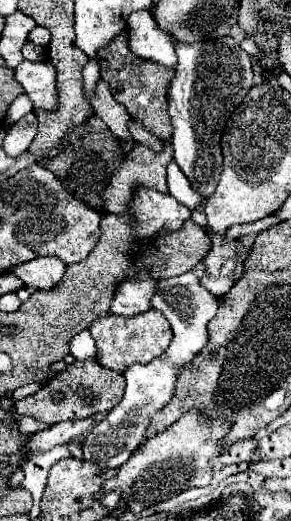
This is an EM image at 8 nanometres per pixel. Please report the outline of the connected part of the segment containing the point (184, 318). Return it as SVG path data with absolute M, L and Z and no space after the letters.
M185 272L157 282L155 294L151 298L151 308L163 312L165 318L169 318L173 338L165 354L147 364L129 366L123 372L125 394L119 406L115 406L115 410L111 410L86 437L83 460L89 460L101 468L119 468L139 448L147 432L151 414L161 410L171 400L179 369L191 362L191 358L207 344L207 322L217 313L218 299L205 287L199 286L199 278L195 278L193 272Z

